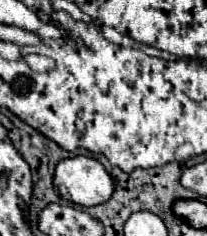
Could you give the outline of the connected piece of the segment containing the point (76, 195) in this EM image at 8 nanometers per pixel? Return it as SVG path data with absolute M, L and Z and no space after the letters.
M89 156L61 160L53 178L55 186L65 186L69 200L79 206L97 206L113 194L113 178L103 164Z

